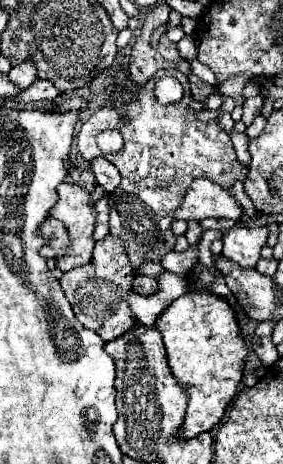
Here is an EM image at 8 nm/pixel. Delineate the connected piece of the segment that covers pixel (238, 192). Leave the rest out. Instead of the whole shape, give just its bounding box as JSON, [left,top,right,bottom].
[231,180,257,217]

